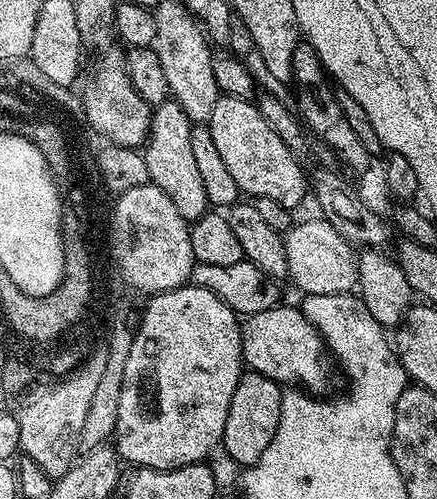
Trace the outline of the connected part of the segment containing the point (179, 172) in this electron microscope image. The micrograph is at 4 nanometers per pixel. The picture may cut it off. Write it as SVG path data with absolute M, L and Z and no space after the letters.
M164 101L153 109L149 139L143 146L150 182L167 194L167 199L175 203L179 215L183 215L183 219L190 223L199 220L210 208L207 191L203 188L203 179L199 175L199 166L195 164L195 154L191 148L193 126L194 122L190 121L177 101Z

